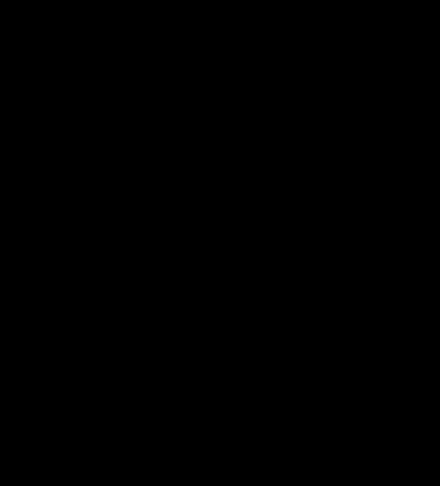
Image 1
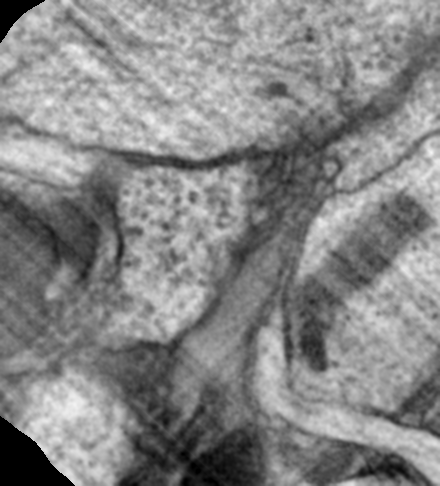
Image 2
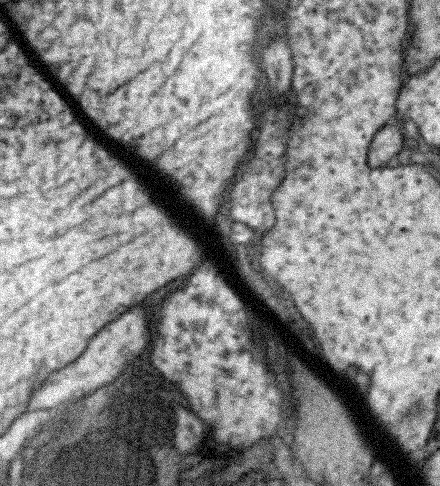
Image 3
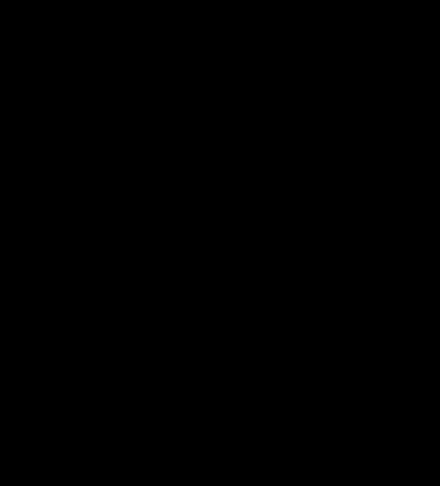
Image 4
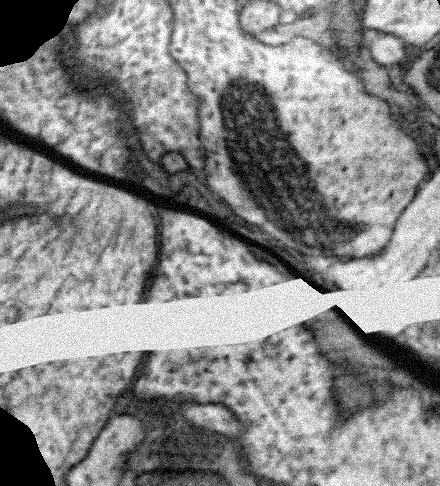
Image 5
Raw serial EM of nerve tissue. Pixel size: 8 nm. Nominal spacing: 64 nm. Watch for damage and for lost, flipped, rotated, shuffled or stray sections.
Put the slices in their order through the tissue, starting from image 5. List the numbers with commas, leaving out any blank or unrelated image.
5, 2, 3

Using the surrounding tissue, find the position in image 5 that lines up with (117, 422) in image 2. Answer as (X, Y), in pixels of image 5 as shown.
(395, 437)

